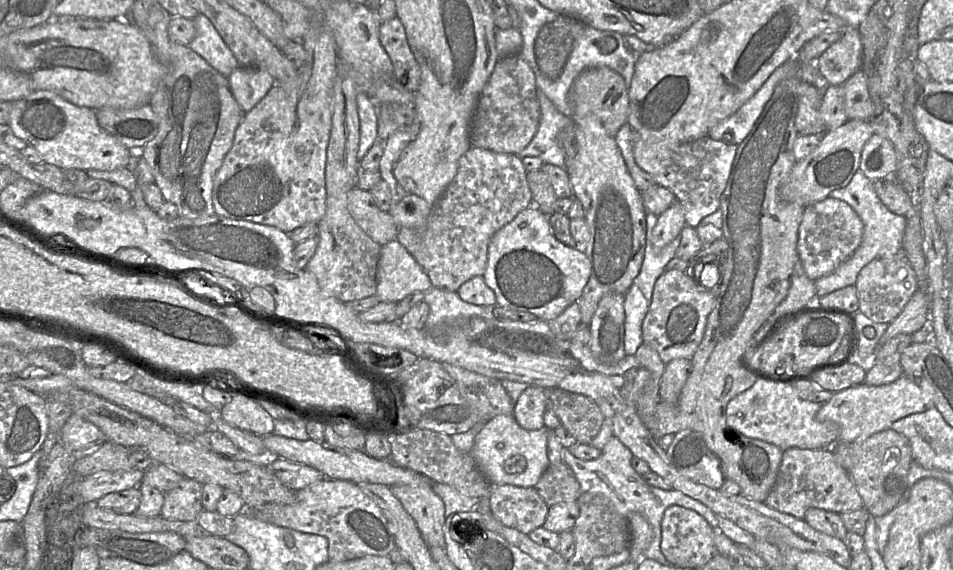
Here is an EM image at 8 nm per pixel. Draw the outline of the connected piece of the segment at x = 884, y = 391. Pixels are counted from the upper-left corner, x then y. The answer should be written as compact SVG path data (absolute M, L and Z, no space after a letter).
M907 375L881 386L870 386L864 382L845 390L833 393L832 397L816 414L821 422L833 422L837 425L839 436L837 442L852 444L864 437L891 428L891 425L908 415L925 412L935 407L928 391L922 389Z

